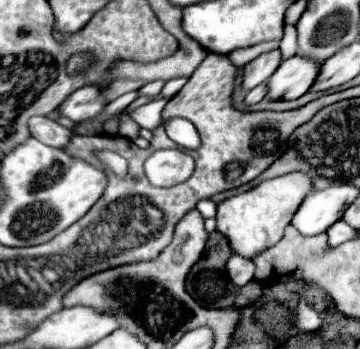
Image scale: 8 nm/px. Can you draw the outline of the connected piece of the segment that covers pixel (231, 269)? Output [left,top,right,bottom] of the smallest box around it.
[226,254,254,286]

